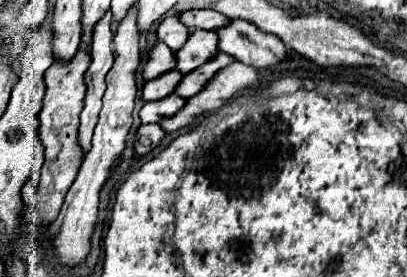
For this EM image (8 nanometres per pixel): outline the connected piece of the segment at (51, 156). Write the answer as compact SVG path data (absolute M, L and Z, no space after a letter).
M79 47L75 59L69 61L53 61L53 65L45 73L45 99L43 109L39 113L39 137L45 147L45 163L39 169L37 179L29 179L23 187L23 201L31 207L33 219L37 225L51 223L55 215L59 215L59 207L75 181L75 175L81 167L83 155L77 143L77 129L79 129L79 113L85 107L85 71L91 65L91 53L85 47Z

